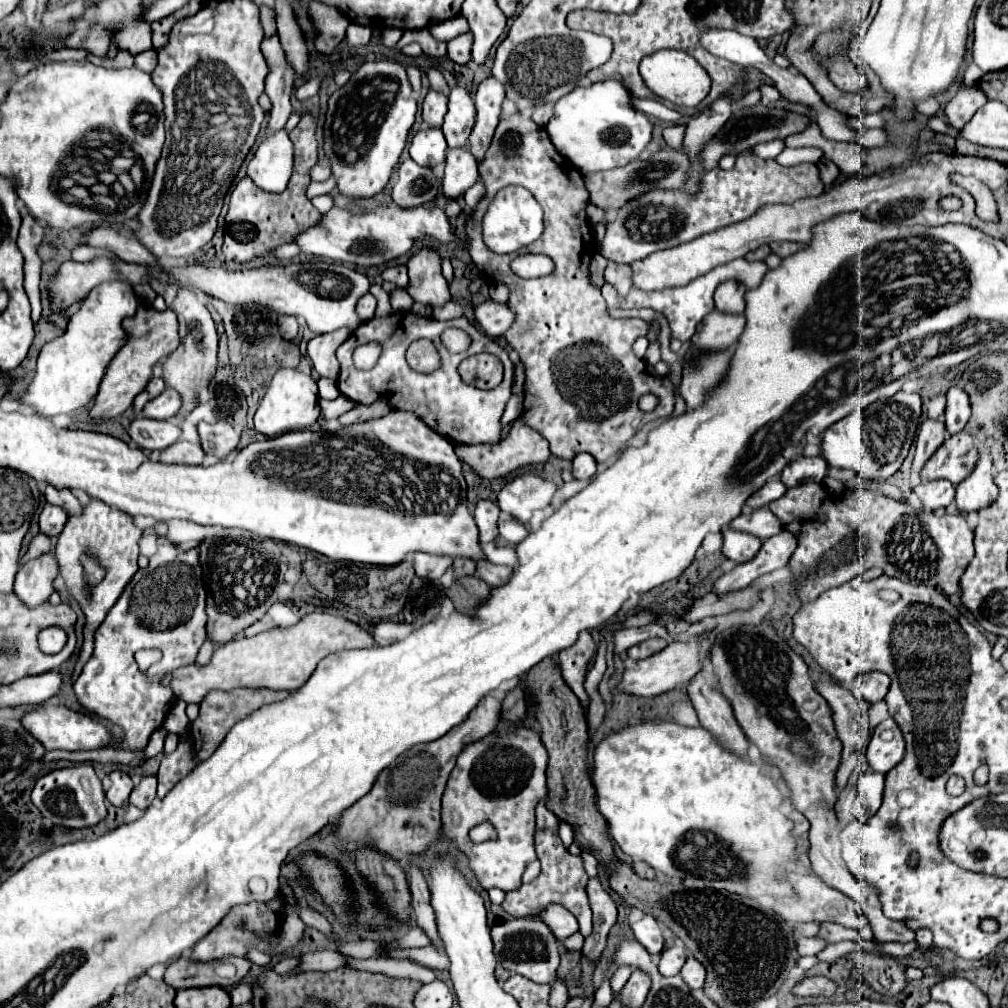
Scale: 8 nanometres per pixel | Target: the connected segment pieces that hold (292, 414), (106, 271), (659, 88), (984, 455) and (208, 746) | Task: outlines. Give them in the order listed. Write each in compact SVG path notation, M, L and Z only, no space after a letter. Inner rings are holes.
M278 369L254 413L254 429L266 437L276 437L286 431L312 427L318 415L320 407L318 407L316 379L298 369Z
M96 259L92 263L76 263L76 261L62 263L60 275L48 287L54 301L52 307L54 309L70 307L72 303L84 299L96 285L118 279L112 273L112 267L114 263L110 259Z
M658 51L654 55L646 55L640 61L640 75L650 91L680 107L696 107L710 93L708 73L698 65L698 61L694 61L694 57L682 51Z
M978 447L978 461L974 471L956 485L956 505L960 513L970 513L988 505L998 495L992 481L992 455L986 447Z
M234 689L234 693L222 693L222 691L214 691L210 695L206 695L206 701L202 701L200 705L200 715L194 723L190 723L190 739L194 743L196 749L196 757L198 761L208 759L216 747L222 743L222 739L226 737L226 733L246 717L246 713L260 709L262 705L268 703L276 703L286 699L288 693L286 691L268 691L268 689L260 689L258 693L250 693L250 691L242 691L242 689Z

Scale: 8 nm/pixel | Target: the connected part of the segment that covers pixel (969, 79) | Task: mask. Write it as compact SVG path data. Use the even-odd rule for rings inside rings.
M971 63L964 69L964 83L966 86L975 85L983 75L983 71L977 65Z

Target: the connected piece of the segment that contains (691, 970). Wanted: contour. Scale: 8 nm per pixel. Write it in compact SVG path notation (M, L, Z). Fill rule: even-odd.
M688 957L686 965L680 971L682 979L692 987L692 989L702 989L704 987L704 979L706 979L706 971L702 967L700 961L696 961L694 957Z

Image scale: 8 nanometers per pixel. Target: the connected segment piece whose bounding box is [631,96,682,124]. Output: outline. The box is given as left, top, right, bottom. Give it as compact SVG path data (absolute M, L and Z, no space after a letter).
M631 96L631 101L635 109L642 111L648 116L653 116L663 122L677 123L682 117L680 113L666 107L664 104L649 99L639 99Z

